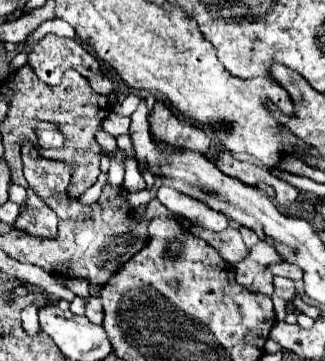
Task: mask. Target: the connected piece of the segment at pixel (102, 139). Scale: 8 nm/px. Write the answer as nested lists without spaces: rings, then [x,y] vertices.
[[[104,129],[96,133],[96,140],[102,150],[111,154],[117,147],[116,138],[108,134]]]

